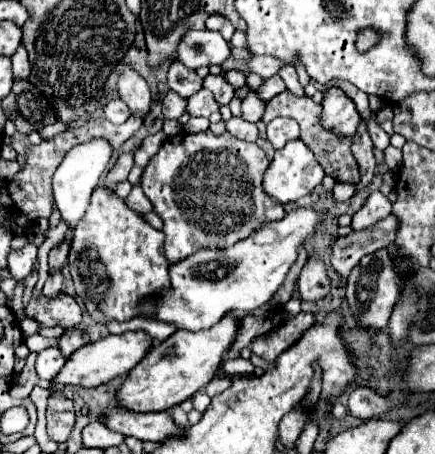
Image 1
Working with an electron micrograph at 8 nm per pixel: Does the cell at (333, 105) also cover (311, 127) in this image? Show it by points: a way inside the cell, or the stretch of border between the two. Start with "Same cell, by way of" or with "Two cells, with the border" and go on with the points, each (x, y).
Two cells, with the border (322, 104), (323, 111), (321, 116), (321, 122), (324, 124), (324, 127), (327, 128), (327, 130), (336, 133), (336, 135), (353, 136)

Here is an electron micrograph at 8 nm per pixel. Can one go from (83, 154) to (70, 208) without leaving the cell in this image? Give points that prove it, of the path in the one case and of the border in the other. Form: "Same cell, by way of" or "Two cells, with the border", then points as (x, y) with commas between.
Same cell, by way of (68, 181)

